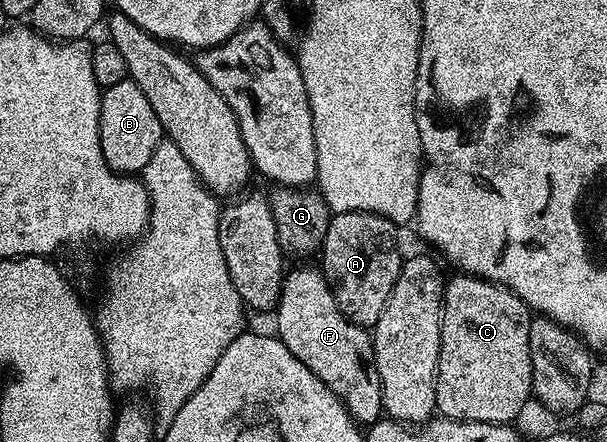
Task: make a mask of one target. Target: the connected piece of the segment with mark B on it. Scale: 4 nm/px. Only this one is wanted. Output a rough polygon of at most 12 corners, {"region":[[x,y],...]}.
{"region":[[130,78],[102,89],[101,154],[139,174],[165,133]]}

